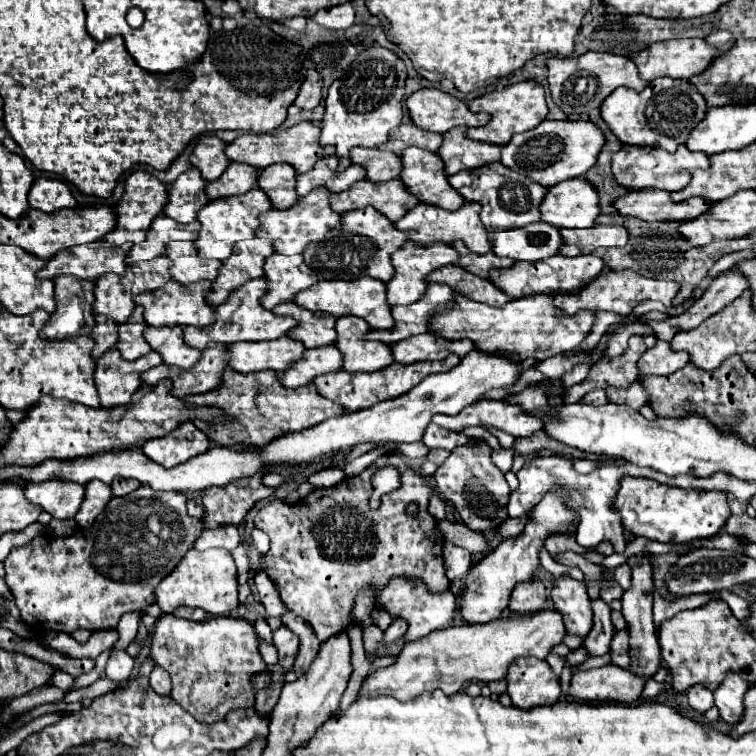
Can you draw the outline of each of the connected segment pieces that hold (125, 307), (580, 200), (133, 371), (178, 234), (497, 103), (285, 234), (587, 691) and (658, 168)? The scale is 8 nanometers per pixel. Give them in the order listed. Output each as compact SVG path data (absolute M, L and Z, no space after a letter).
M103 275L95 281L95 303L93 313L109 315L115 323L125 323L129 315L133 313L133 295L123 289L119 277L115 275Z
M583 177L567 179L565 183L547 189L545 203L541 203L541 221L551 223L557 229L593 227L597 217L597 191Z
M117 349L105 351L97 361L95 383L101 407L117 407L131 401L131 395L141 387L141 373L161 365L161 355L155 351L143 355L135 361L125 361L119 357Z
M159 215L149 225L145 241L139 243L139 245L133 245L125 263L133 265L133 263L139 263L139 261L155 259L155 257L165 253L165 245L169 241L187 241L187 239L195 241L197 235L199 235L199 223L197 221L193 221L189 225L181 225L173 219L167 219L167 217Z
M521 81L505 87L503 91L491 91L487 95L481 95L469 103L469 109L473 113L485 111L491 115L491 121L483 127L467 129L467 139L483 141L491 145L507 145L515 133L525 133L533 127L537 127L547 117L547 103L545 103L545 89L533 81Z
M325 187L313 189L309 195L301 197L297 201L297 207L289 207L285 211L269 209L265 215L259 215L260 227L255 232L255 237L270 239L273 241L274 253L279 255L301 255L311 241L321 241L325 235L341 225L341 215L331 211L329 207L329 191Z
M605 665L599 669L579 671L571 677L569 695L579 701L615 701L633 703L641 697L645 681L629 669Z
M623 145L621 151L613 155L613 175L621 187L647 187L647 189L663 189L663 191L681 191L691 181L691 171L707 169L709 157L703 153L691 153L685 145L679 145L675 153L669 153L659 147L633 147Z

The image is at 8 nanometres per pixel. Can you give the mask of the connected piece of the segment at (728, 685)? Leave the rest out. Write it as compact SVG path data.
M729 673L725 681L715 689L715 707L725 723L735 725L743 717L743 697L749 689L749 683L735 673Z

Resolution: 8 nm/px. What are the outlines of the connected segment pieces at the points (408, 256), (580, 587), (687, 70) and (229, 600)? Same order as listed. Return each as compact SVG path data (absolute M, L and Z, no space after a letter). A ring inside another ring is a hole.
M405 241L403 247L399 247L399 251L395 251L391 255L391 263L395 269L393 279L387 283L387 299L389 305L409 305L415 303L417 299L421 299L421 295L427 289L425 283L425 275L429 275L435 269L441 269L445 265L451 265L459 259L457 251L445 243L433 243L433 245L419 245L413 241Z
M563 575L563 577L557 577L553 585L555 589L551 591L551 599L555 603L555 609L561 611L563 615L567 633L585 637L593 627L591 599L587 595L585 583Z
M673 39L673 41L661 41L653 43L647 49L639 51L633 57L633 63L639 69L641 79L651 83L657 77L673 77L673 79L691 79L693 75L705 71L713 57L717 55L717 49L711 47L705 39Z
M191 549L185 559L177 565L177 569L167 575L155 589L157 605L163 613L173 613L177 607L201 607L209 615L227 615L239 607L239 593L237 593L237 567L227 549L207 549L197 551Z

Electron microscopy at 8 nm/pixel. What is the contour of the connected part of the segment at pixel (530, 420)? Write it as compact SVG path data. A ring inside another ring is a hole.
M485 399L462 409L461 415L435 415L433 423L455 433L461 433L467 427L493 427L513 437L529 437L541 429L541 419L527 415L519 405Z

